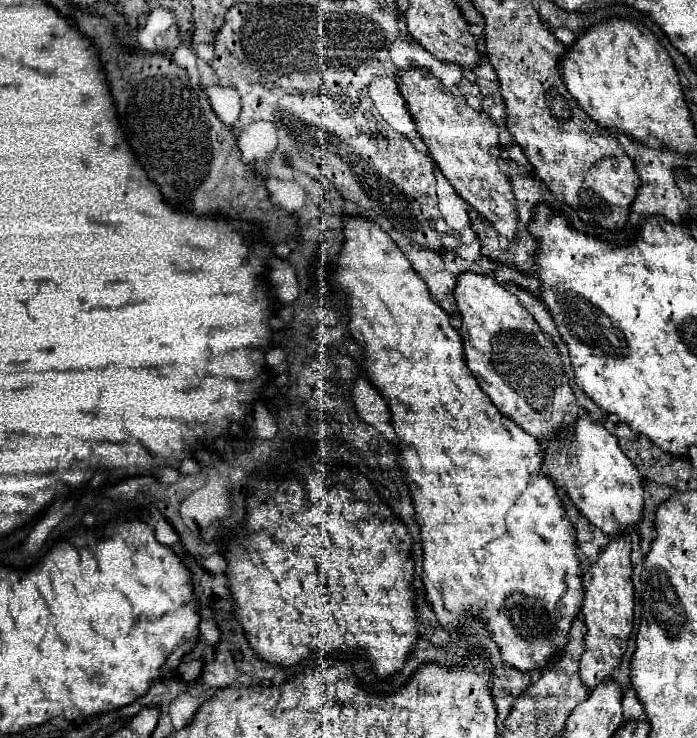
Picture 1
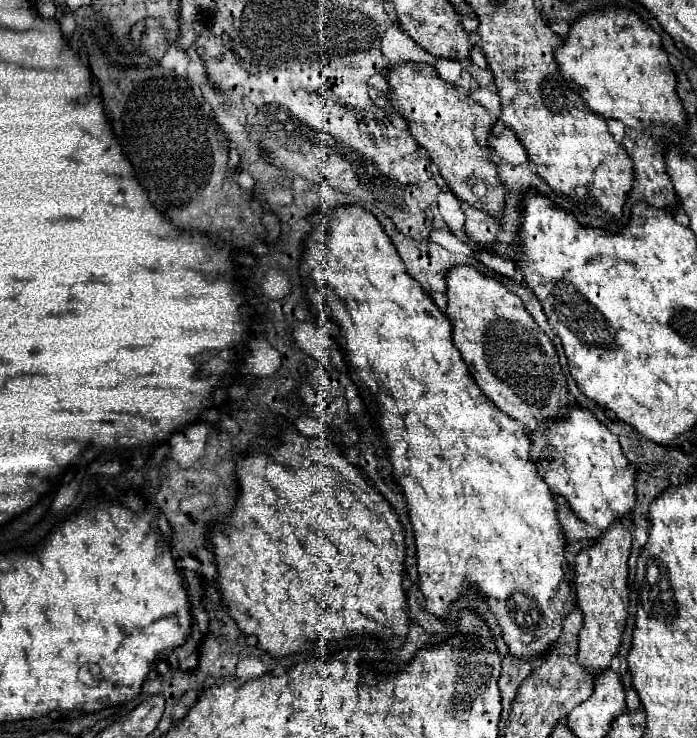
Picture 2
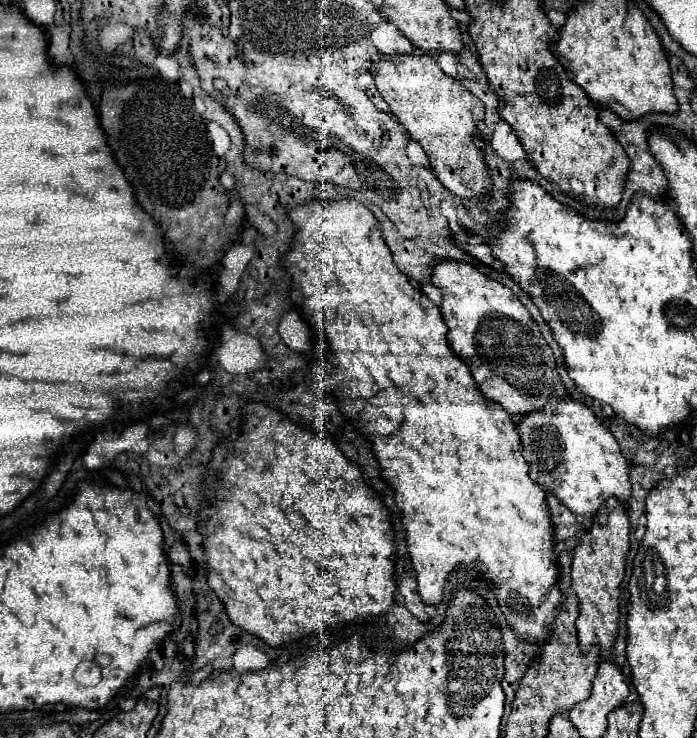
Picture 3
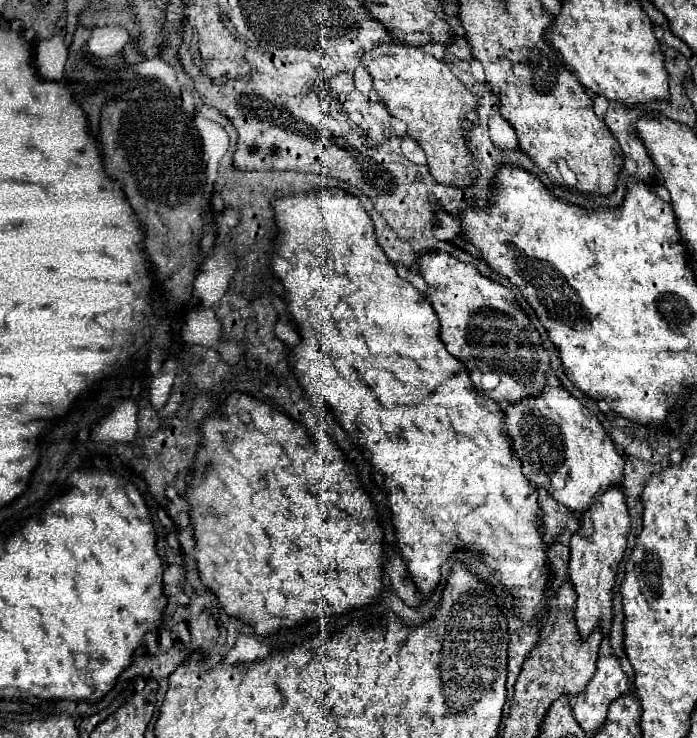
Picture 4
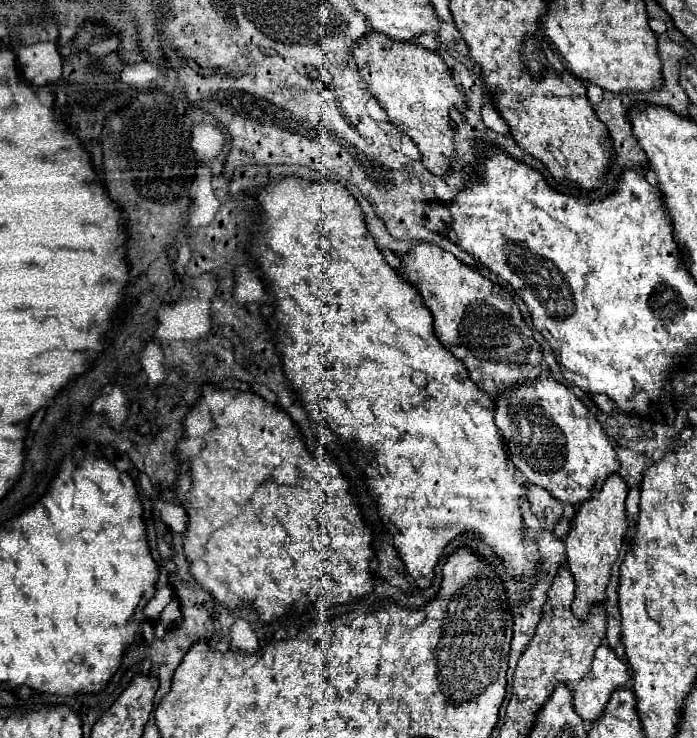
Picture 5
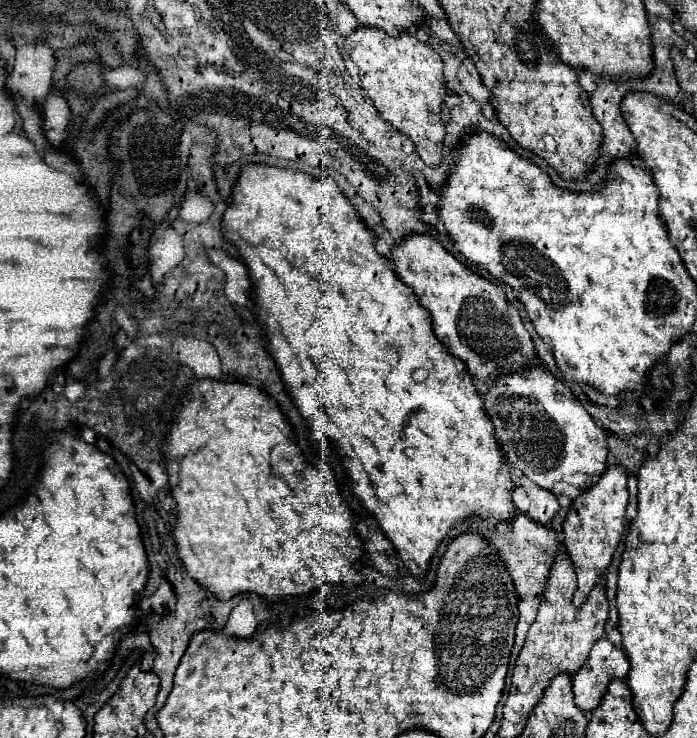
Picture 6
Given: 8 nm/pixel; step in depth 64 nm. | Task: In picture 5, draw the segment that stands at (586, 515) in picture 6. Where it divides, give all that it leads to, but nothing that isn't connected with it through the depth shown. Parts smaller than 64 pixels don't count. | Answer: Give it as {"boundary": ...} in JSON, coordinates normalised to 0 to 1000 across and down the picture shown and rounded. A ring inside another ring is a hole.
{"boundary":[[[887,642],[875,645],[844,680],[826,688],[826,699],[809,732],[815,748],[815,772],[821,775],[826,789],[826,810],[821,816],[821,829],[835,843],[844,840],[846,824],[852,818],[864,818],[869,813],[869,794],[875,789],[875,775],[881,762],[887,759],[892,732],[901,718],[898,686],[895,686],[898,672],[901,672],[898,653]]]}

